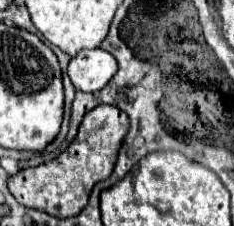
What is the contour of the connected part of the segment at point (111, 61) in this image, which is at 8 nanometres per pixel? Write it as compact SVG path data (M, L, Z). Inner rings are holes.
M83 49L69 63L69 77L83 93L101 91L117 73L117 59L103 49Z

